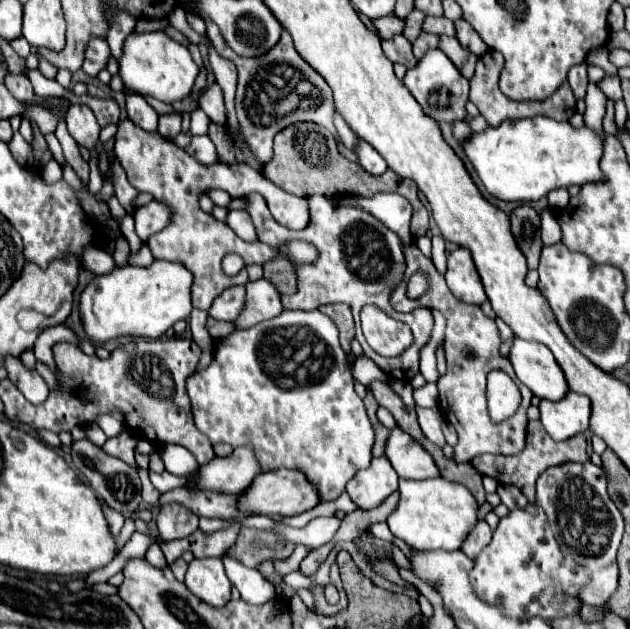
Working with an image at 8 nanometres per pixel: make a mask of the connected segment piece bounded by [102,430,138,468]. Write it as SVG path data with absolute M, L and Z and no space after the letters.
M124 430L118 438L108 438L106 444L102 446L102 450L104 450L106 454L110 454L110 456L114 456L114 458L120 458L120 460L124 460L126 464L138 468L138 464L136 464L136 460L134 460L136 442L138 442L138 438L136 438L134 434L128 434L128 430Z

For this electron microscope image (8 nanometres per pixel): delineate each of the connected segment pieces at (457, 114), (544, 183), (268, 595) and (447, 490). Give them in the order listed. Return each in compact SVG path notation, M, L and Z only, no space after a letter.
M428 50L414 68L410 68L404 76L404 86L422 106L424 114L438 122L456 122L466 118L466 102L468 102L468 80L458 72L452 60L442 50Z
M534 116L534 118L522 118L522 120L504 120L498 128L486 128L480 134L474 134L470 140L466 140L464 150L474 164L482 184L486 190L500 198L500 200L540 200L550 190L556 188L568 188L572 184L584 186L590 182L604 182L604 174L600 170L600 160L604 154L604 134L590 130L588 126L574 128L570 122L558 122L546 116Z
M228 554L222 558L222 562L224 562L224 568L226 568L226 576L238 588L244 602L266 604L276 596L274 586L270 582L266 582L264 576L258 570L246 568L234 556L228 556Z
M446 478L400 480L400 500L396 510L388 516L390 532L414 550L458 550L472 526L476 524L476 500L464 486L448 482Z

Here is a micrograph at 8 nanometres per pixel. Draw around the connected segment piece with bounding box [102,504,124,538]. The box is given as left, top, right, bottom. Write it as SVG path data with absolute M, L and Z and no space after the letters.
M102 504L102 512L104 512L104 516L106 516L106 522L108 522L108 528L110 528L112 536L118 538L120 530L122 530L122 526L124 526L124 518L122 518L122 514L118 514L116 510L108 508L106 504Z

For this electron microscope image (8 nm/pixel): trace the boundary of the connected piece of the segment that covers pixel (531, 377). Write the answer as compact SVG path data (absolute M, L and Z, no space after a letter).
M514 338L508 360L514 366L518 380L526 384L534 392L534 396L560 400L568 392L566 378L546 346Z

